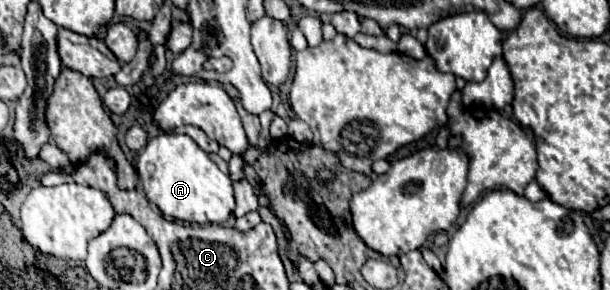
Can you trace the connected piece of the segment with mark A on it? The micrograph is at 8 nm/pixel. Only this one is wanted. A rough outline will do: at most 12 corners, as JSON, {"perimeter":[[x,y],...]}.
{"perimeter":[[160,134],[136,162],[164,216],[224,222],[232,182],[192,138]]}

